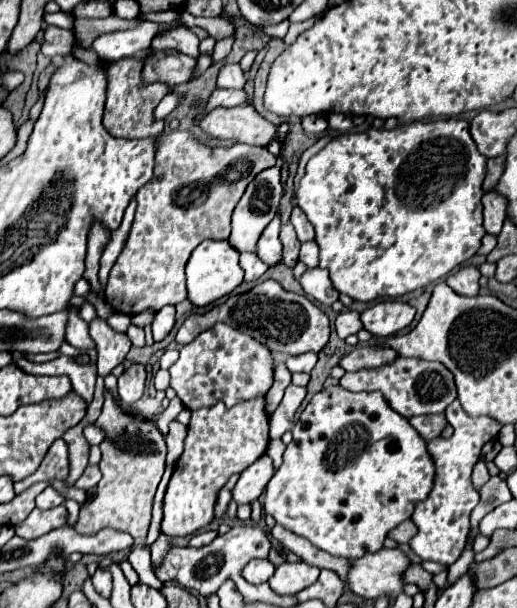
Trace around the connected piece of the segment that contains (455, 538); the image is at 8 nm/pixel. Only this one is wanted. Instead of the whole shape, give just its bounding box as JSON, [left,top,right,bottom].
[408,401,500,565]

